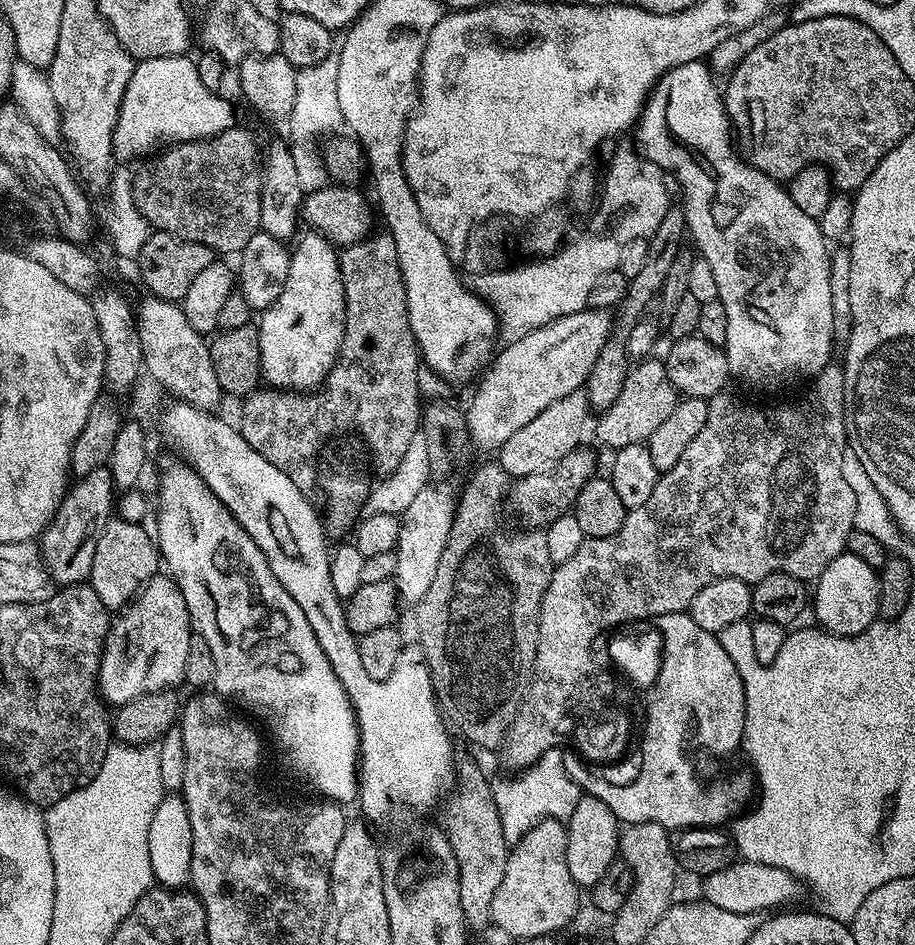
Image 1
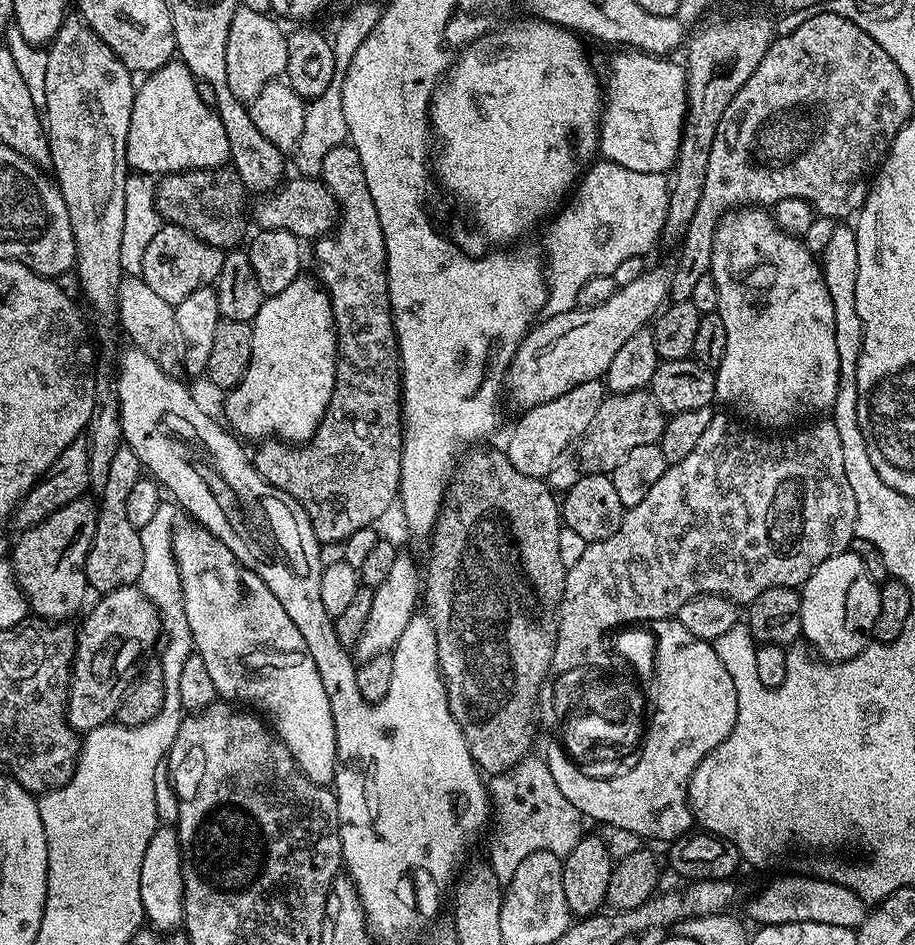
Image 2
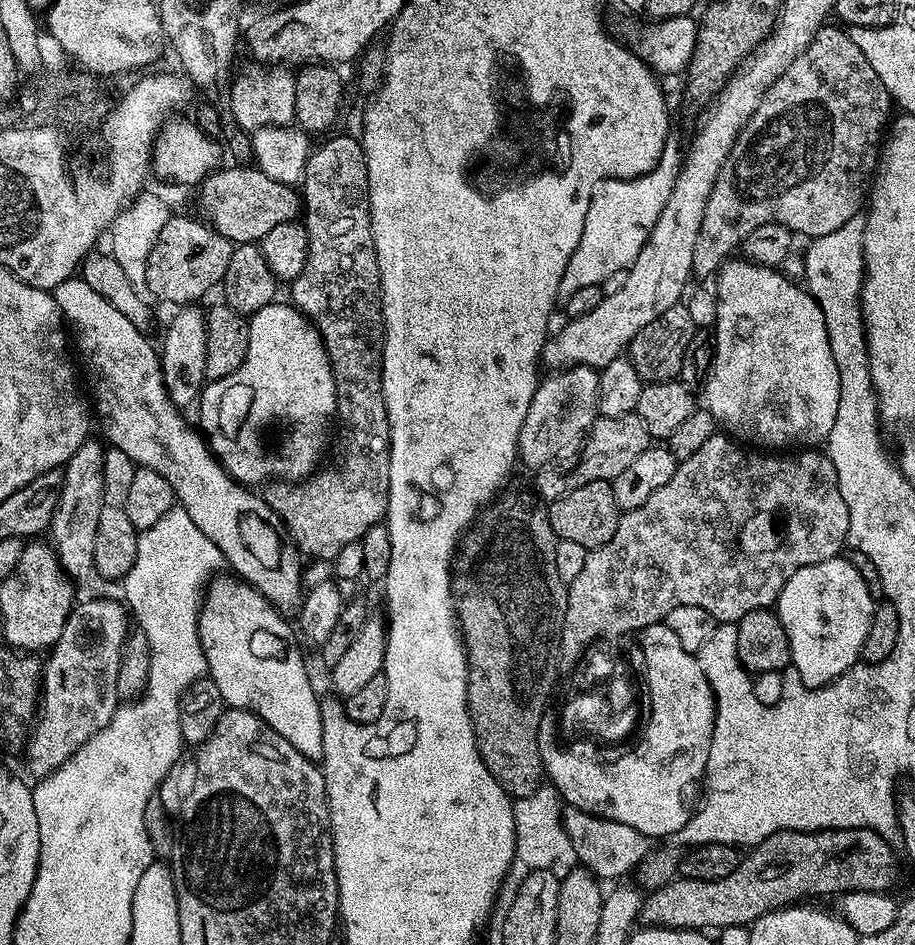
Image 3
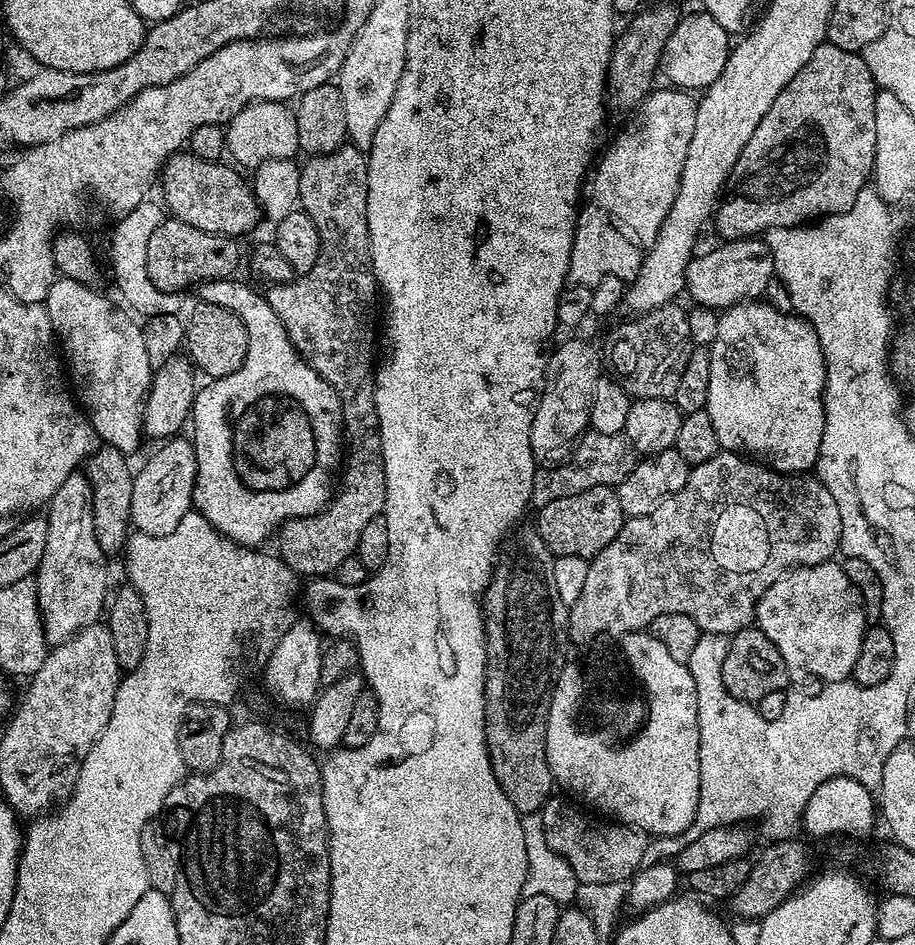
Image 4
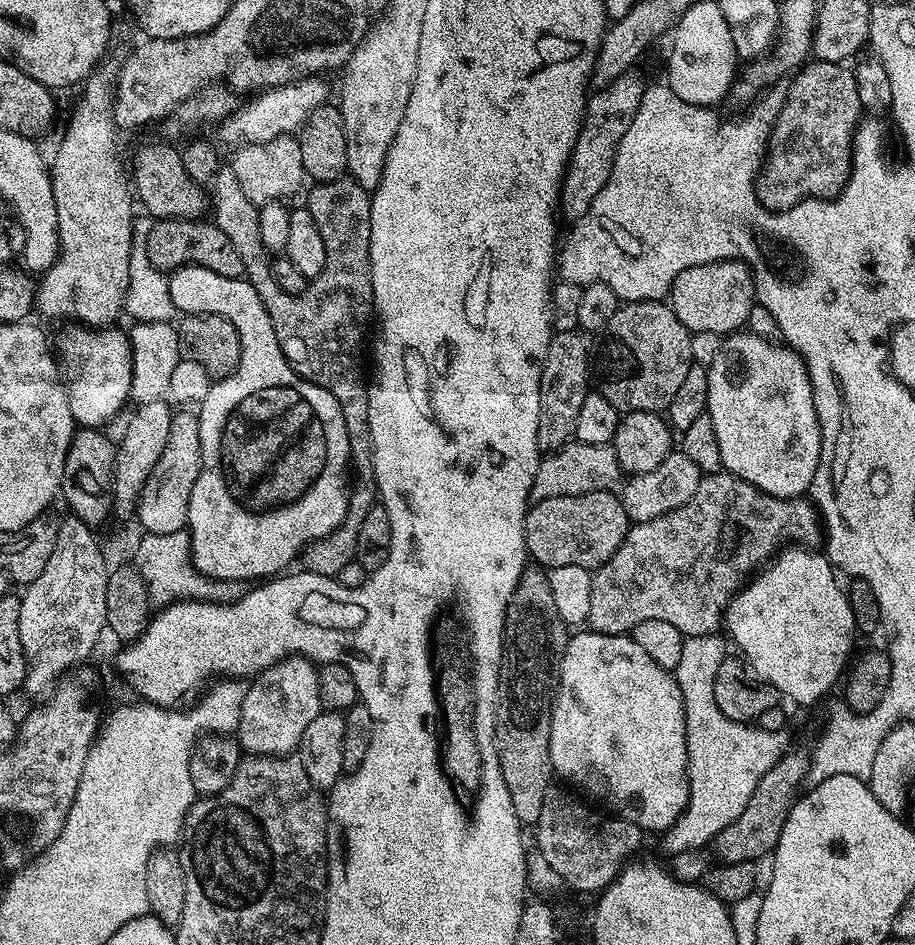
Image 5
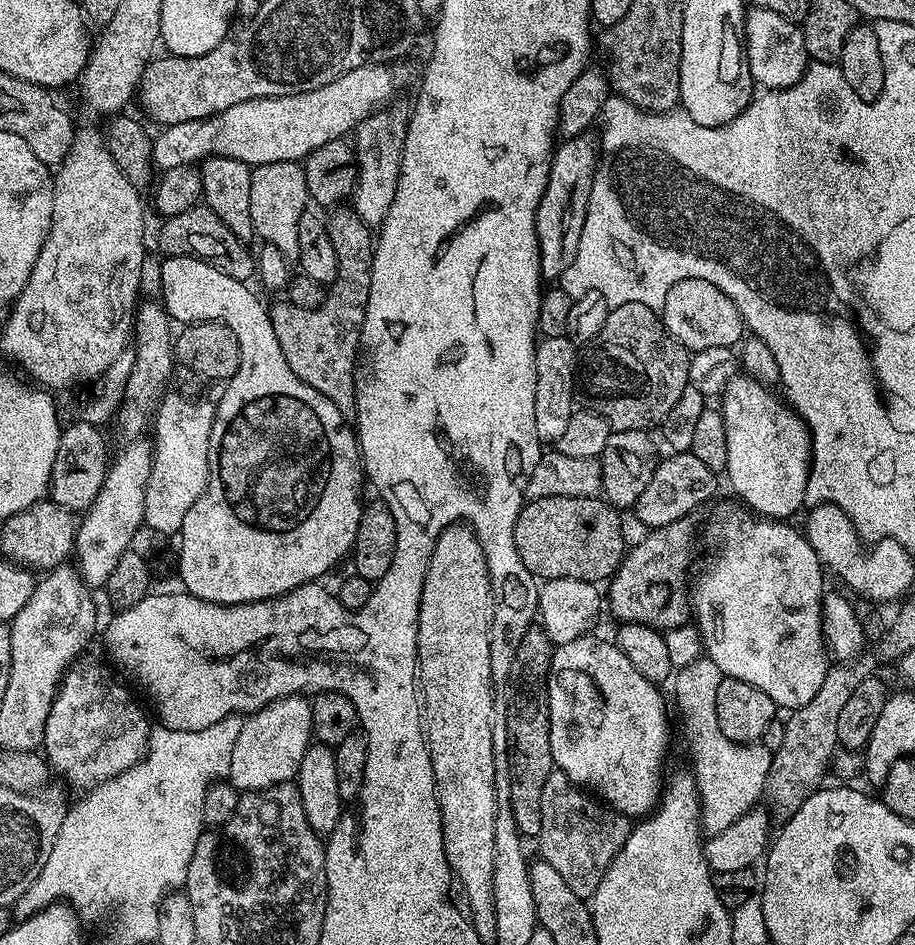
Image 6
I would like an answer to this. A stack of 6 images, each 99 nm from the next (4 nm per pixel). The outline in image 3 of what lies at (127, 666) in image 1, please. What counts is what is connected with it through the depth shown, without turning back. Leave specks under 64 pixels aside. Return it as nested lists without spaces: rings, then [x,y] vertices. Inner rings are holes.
[[[116,600],[77,603],[68,615],[58,642],[52,645],[48,660],[43,663],[42,707],[26,741],[28,772],[32,778],[43,778],[58,770],[116,712],[118,666],[130,631],[130,613]]]

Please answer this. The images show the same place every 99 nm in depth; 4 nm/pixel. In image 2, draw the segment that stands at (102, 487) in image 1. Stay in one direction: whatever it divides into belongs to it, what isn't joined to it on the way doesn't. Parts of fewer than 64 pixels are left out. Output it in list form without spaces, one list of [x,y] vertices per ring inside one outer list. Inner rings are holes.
[[[81,498],[62,506],[62,510],[54,510],[50,518],[38,522],[32,528],[25,528],[10,548],[10,563],[16,572],[16,581],[20,583],[20,589],[28,597],[28,607],[33,617],[44,622],[64,622],[72,616],[80,607],[83,609],[84,595],[89,595],[88,579],[86,578],[86,558],[88,551],[94,542],[94,530],[96,529],[97,505]]]

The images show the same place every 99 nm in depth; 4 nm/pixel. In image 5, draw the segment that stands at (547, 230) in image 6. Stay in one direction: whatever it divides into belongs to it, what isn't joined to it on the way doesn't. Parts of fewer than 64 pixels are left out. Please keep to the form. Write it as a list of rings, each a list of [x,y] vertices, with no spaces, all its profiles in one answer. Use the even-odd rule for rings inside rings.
[[[629,70],[614,78],[608,85],[601,87],[584,106],[584,120],[580,124],[580,133],[574,142],[574,150],[568,159],[568,168],[564,171],[564,180],[560,183],[559,211],[569,222],[580,220],[590,210],[594,198],[598,198],[598,190],[606,186],[612,173],[614,158],[618,154],[618,146],[630,130],[630,122],[634,122],[634,114],[638,114],[638,106],[642,102],[642,94],[646,80],[635,76]]]

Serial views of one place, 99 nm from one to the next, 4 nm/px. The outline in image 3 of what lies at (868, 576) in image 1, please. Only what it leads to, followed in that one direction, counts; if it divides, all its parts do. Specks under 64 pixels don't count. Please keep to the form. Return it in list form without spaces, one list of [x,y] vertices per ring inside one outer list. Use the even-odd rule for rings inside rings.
[[[837,558],[799,568],[786,582],[774,605],[788,635],[791,667],[800,675],[797,676],[799,683],[806,688],[823,688],[855,669],[876,606],[877,601],[867,590],[862,575],[846,559]]]

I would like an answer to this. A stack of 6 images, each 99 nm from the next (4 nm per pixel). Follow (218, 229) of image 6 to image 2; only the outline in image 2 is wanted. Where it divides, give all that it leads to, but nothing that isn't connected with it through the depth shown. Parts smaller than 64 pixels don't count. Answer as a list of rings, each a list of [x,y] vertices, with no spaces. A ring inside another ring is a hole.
[[[164,222],[161,223],[158,234],[154,234],[150,246],[146,246],[139,276],[144,279],[146,286],[150,286],[150,290],[154,290],[154,294],[175,306],[194,294],[194,290],[215,285],[219,271],[222,270],[224,255],[221,249],[190,234],[190,230]]]

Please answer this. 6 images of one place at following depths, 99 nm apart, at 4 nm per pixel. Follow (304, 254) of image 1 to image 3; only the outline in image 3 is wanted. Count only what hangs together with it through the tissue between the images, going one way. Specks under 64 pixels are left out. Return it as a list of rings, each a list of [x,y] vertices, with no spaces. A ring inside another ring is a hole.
[[[273,302],[252,314],[248,329],[250,346],[242,366],[226,378],[205,383],[198,401],[199,427],[220,465],[239,484],[264,486],[269,482],[303,482],[317,471],[320,455],[327,444],[329,447],[328,423],[333,423],[336,414],[336,383],[324,343],[316,325],[288,302]]]

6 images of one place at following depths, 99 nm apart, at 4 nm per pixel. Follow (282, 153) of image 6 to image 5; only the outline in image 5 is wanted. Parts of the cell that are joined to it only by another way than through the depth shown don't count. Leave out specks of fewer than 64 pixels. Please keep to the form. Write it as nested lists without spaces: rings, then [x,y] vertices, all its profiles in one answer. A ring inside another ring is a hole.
[[[305,76],[295,84],[265,88],[259,94],[253,95],[249,104],[241,103],[234,115],[219,121],[221,142],[232,144],[231,146],[239,145],[241,141],[244,144],[265,144],[282,136],[299,133],[310,114],[314,114],[314,110],[318,110],[323,104],[329,103],[328,88],[322,81],[320,76]]]

